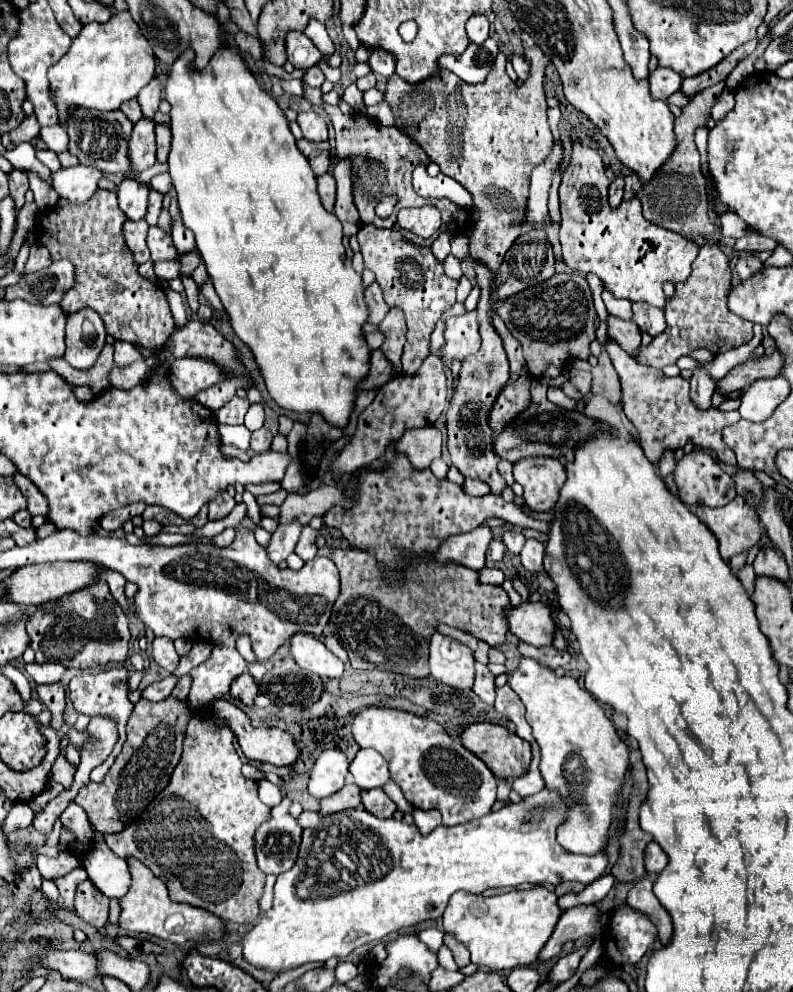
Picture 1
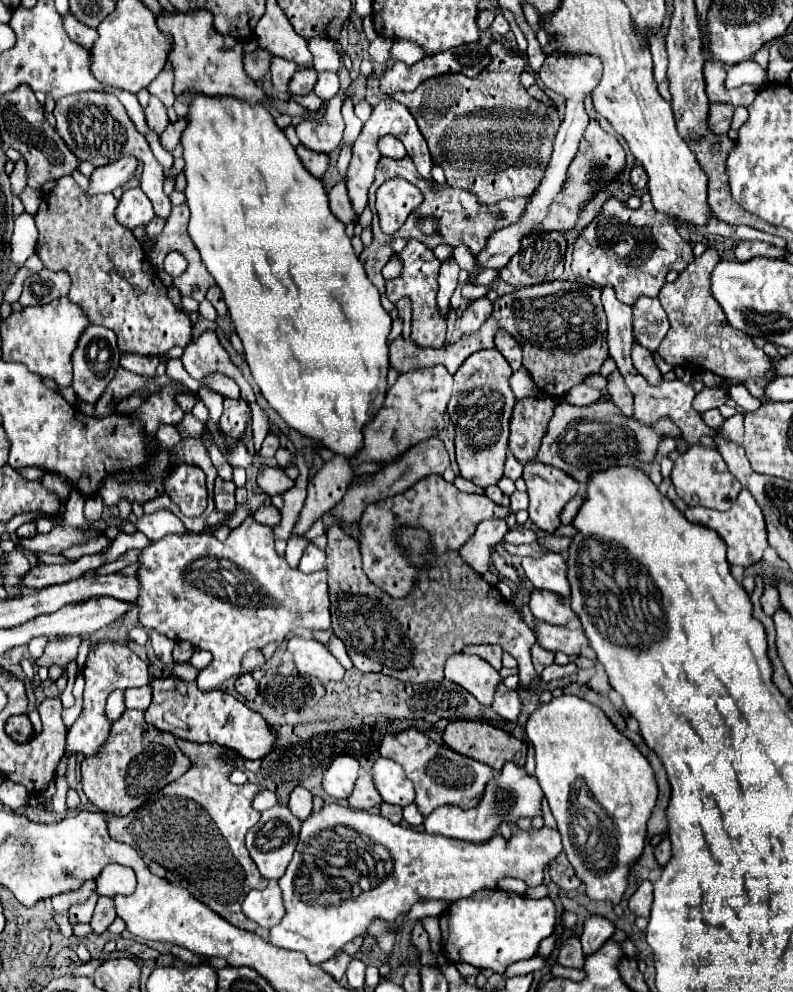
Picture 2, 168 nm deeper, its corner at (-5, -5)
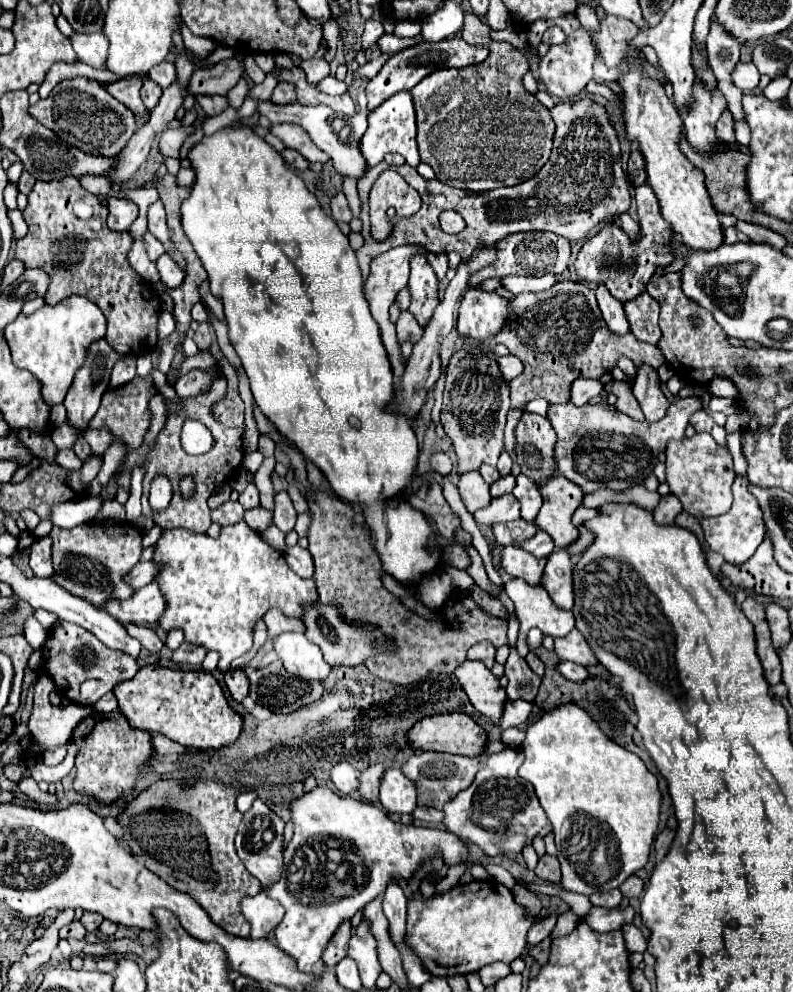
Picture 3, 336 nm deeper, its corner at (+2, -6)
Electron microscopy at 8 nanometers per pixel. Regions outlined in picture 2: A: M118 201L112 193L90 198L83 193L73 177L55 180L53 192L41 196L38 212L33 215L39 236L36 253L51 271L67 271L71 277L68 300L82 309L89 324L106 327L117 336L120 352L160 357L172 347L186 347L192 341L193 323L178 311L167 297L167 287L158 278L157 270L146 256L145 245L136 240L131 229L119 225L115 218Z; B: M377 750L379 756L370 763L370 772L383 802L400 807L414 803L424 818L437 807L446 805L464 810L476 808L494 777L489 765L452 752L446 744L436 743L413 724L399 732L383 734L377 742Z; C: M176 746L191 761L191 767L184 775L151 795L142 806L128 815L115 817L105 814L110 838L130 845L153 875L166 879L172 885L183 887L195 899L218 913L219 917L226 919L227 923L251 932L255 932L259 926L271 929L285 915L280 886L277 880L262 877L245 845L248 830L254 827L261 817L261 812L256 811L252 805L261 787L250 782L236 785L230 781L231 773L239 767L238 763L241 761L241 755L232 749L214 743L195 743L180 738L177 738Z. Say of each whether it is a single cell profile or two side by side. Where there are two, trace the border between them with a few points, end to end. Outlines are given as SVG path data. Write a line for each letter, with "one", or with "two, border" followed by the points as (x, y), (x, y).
A: one
B: two, border (378, 756), (392, 758), (403, 768), (405, 776), (413, 785), (413, 802)
C: two, border (269, 880), (264, 888), (250, 890), (241, 903), (241, 910), (258, 926)

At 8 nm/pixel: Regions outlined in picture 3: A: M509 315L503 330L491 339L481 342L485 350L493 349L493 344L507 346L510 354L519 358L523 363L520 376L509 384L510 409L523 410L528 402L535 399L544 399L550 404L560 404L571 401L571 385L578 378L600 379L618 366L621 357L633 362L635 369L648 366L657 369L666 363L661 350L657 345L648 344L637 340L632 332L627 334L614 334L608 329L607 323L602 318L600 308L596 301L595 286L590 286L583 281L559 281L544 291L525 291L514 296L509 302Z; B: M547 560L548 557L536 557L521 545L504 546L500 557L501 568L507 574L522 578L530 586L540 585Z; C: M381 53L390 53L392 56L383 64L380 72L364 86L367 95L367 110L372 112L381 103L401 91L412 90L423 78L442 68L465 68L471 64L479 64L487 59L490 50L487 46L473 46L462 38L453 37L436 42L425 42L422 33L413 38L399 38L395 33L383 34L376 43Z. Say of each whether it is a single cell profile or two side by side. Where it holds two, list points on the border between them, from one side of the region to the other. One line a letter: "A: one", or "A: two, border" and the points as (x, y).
A: one
B: one
C: two, border (423, 41), (407, 47), (392, 54)

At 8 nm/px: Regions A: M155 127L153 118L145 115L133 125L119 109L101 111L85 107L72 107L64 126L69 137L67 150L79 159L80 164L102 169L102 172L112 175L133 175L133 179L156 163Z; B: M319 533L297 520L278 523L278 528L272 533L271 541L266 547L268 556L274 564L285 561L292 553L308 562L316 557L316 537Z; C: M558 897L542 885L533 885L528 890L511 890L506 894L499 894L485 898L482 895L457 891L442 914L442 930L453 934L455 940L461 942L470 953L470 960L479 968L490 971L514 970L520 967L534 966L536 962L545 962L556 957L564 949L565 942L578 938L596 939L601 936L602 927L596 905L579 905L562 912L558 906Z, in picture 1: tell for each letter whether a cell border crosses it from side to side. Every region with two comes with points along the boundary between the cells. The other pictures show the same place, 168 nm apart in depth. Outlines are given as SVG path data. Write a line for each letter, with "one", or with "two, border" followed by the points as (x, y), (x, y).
A: two, border (134, 125), (128, 141), (128, 158), (131, 161), (132, 169), (137, 173)
B: two, border (304, 525), (294, 545), (294, 552)
C: two, border (562, 912), (554, 925), (552, 933), (537, 952), (537, 961)

